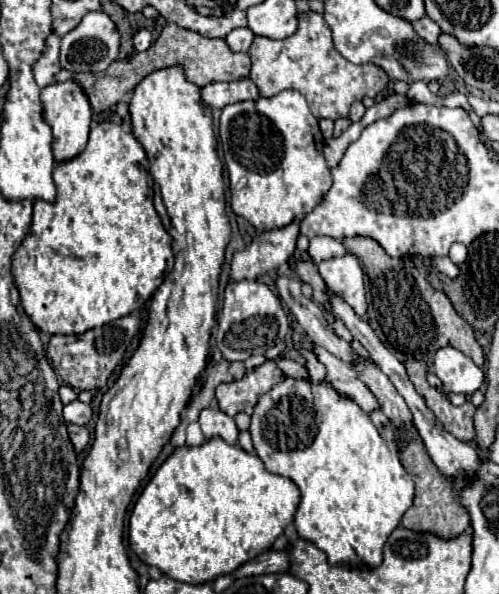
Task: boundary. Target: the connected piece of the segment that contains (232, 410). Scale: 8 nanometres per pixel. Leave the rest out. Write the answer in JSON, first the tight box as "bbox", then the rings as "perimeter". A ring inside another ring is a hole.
{"bbox":[216,360,284,418],"perimeter":[[[266,360],[262,366],[248,372],[242,380],[218,386],[216,398],[220,410],[232,418],[240,412],[252,414],[258,398],[266,394],[270,388],[278,386],[282,380],[284,380],[284,372],[276,366],[276,362]]]}

